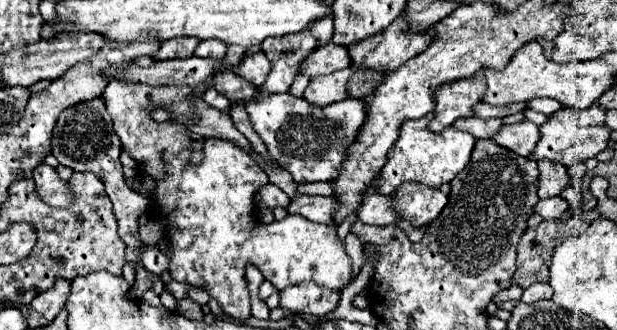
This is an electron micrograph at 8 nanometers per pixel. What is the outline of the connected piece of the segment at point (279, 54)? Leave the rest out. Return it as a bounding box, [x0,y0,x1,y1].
[251,16,333,100]

